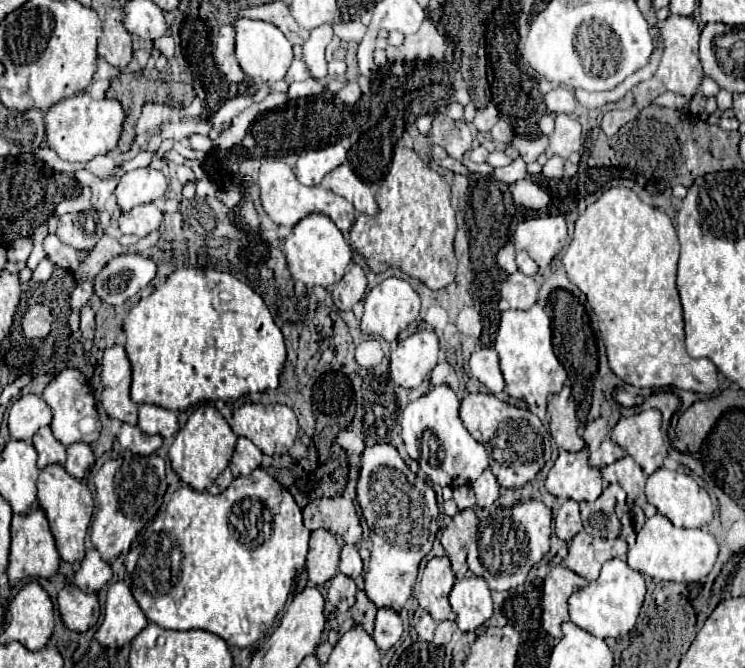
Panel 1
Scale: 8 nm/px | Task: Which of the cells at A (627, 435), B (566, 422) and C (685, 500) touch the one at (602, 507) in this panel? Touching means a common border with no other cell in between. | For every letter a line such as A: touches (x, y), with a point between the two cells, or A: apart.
A: apart
B: apart
C: apart

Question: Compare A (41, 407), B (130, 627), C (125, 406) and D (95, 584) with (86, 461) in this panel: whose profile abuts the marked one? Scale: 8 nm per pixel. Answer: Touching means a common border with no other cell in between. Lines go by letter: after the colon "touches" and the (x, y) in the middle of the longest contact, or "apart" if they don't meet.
A: apart
B: apart
C: apart
D: apart

